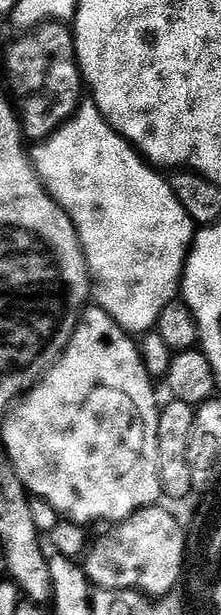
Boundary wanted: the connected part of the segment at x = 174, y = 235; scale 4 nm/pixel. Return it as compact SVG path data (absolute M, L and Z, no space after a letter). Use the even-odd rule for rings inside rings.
M92 101L82 102L81 106L77 108L77 114L69 122L64 123L59 130L54 131L39 147L41 148L38 149L37 155L35 151L35 166L53 198L73 216L73 222L76 223L77 230L81 234L81 242L85 244L85 254L89 257L90 272L99 284L99 295L101 291L100 308L106 311L120 327L125 328L130 333L138 333L137 331L141 331L140 333L152 332L156 328L163 309L167 309L167 305L171 305L178 298L181 290L181 280L185 273L185 263L189 260L189 252L195 238L194 219L179 201L172 182L161 176L164 174L109 123L104 112Z

